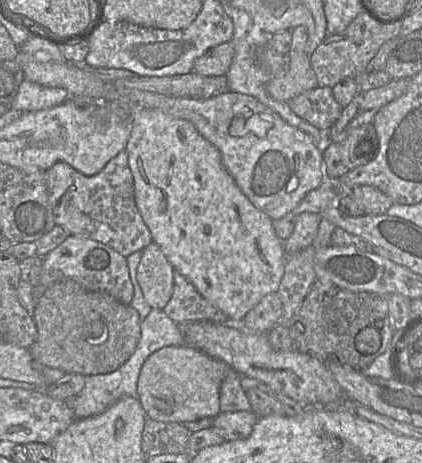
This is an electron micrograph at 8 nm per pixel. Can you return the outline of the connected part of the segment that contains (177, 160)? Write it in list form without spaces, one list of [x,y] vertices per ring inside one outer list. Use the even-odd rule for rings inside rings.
[[[133,109],[132,129],[126,145],[126,152],[128,165],[133,176],[136,206],[151,233],[152,240],[159,245],[174,270],[182,274],[206,300],[228,316],[229,324],[242,323],[246,314],[264,296],[278,291],[284,274],[286,260],[286,253],[283,247],[284,241],[277,237],[273,227],[273,220],[250,202],[223,166],[221,153],[218,148],[202,137],[194,125],[187,120],[173,117],[156,109]]]

